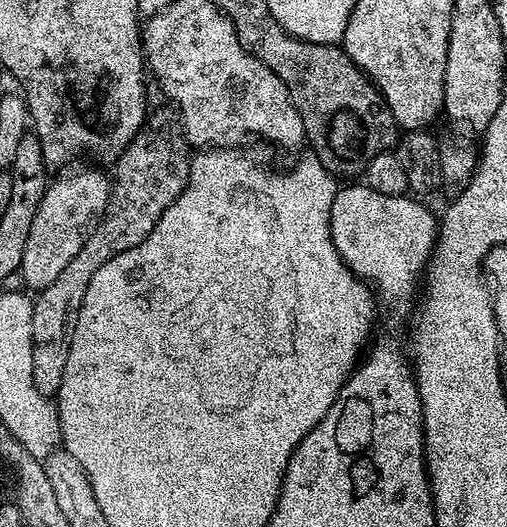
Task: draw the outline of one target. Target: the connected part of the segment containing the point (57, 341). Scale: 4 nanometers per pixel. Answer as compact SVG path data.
M172 107L157 108L148 113L147 119L141 125L141 129L131 138L131 142L125 147L125 152L115 162L117 177L111 180L111 191L109 193L109 208L105 211L104 218L99 222L96 230L87 238L83 244L83 250L71 258L71 263L63 269L63 274L51 282L51 286L40 289L33 300L33 317L31 318L31 334L33 335L33 373L35 374L35 386L44 396L56 397L59 386L63 382L63 370L67 370L67 353L71 351L71 338L75 334L75 326L79 324L79 310L83 306L83 298L87 294L87 286L91 286L91 278L103 262L111 262L115 254L123 254L123 250L131 250L131 246L139 246L151 230L155 230L155 222L171 206L177 202L179 194L188 186L189 162L191 159L191 145L185 138L178 113Z

